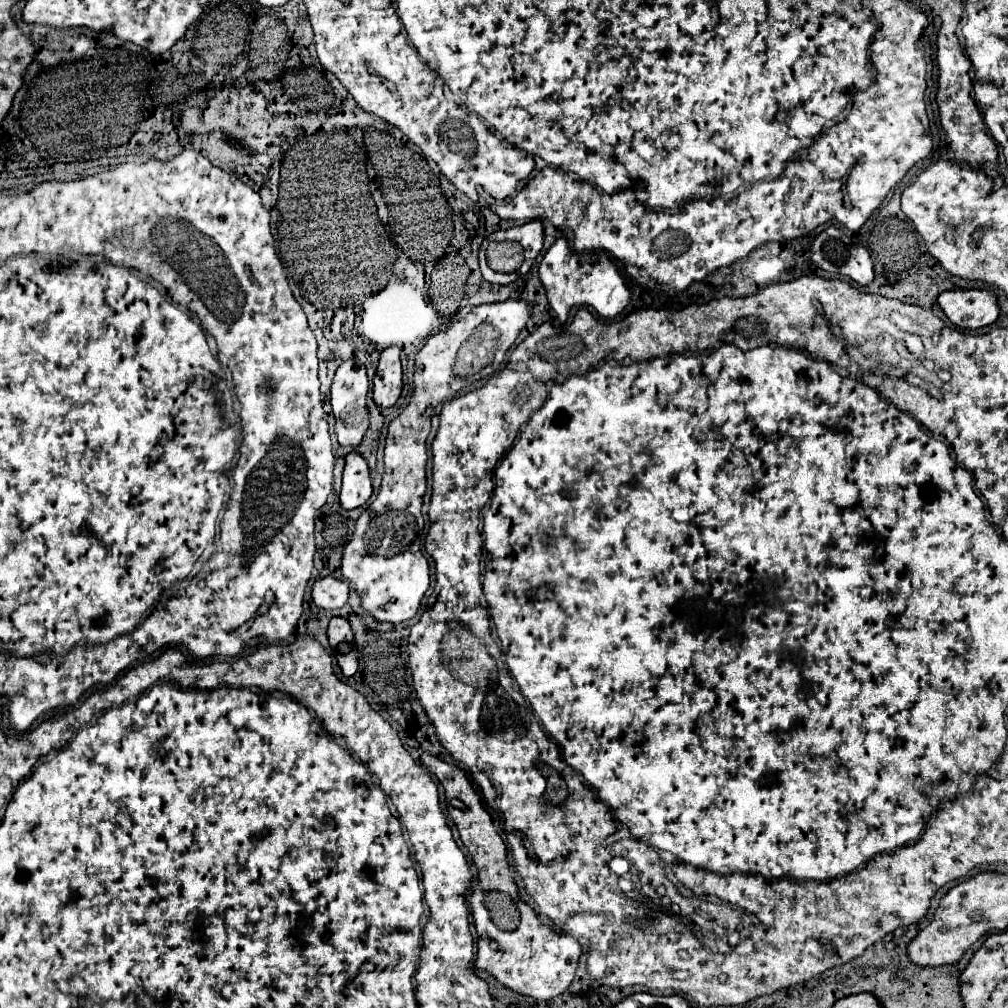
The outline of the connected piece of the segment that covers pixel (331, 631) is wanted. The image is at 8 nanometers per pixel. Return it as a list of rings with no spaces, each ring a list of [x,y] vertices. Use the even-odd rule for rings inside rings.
[[[333,617],[329,621],[329,629],[327,629],[327,637],[331,647],[337,647],[341,641],[353,641],[353,631],[347,619],[343,617]]]

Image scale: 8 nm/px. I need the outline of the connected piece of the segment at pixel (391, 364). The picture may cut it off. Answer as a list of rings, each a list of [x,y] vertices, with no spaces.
[[[389,347],[381,353],[377,373],[373,377],[373,399],[379,407],[393,407],[401,395],[401,359],[399,347]]]

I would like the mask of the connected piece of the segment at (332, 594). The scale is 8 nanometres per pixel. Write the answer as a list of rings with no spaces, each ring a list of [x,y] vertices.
[[[335,577],[317,579],[313,585],[313,603],[321,609],[339,609],[347,603],[349,585]]]

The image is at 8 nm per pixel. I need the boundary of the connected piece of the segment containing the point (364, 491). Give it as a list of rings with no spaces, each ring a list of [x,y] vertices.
[[[349,453],[345,457],[343,469],[343,487],[339,493],[339,503],[343,509],[355,509],[369,501],[373,493],[367,461],[359,453]]]

